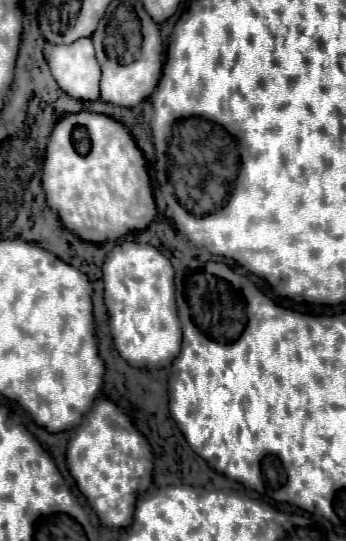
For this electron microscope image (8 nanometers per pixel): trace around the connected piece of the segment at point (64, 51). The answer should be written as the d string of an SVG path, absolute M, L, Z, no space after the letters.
M80 38L64 46L50 46L48 64L54 80L66 96L84 102L98 100L100 66L90 38Z

